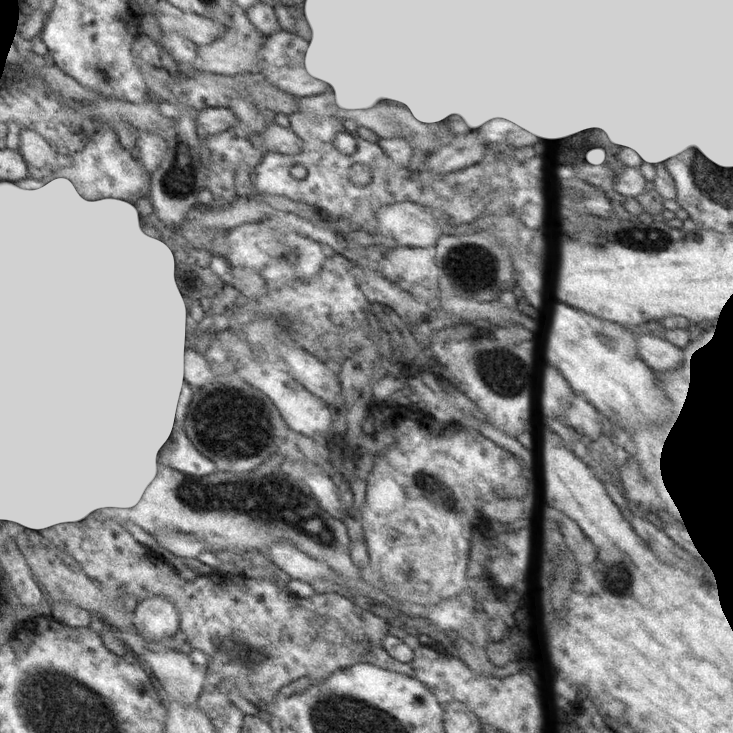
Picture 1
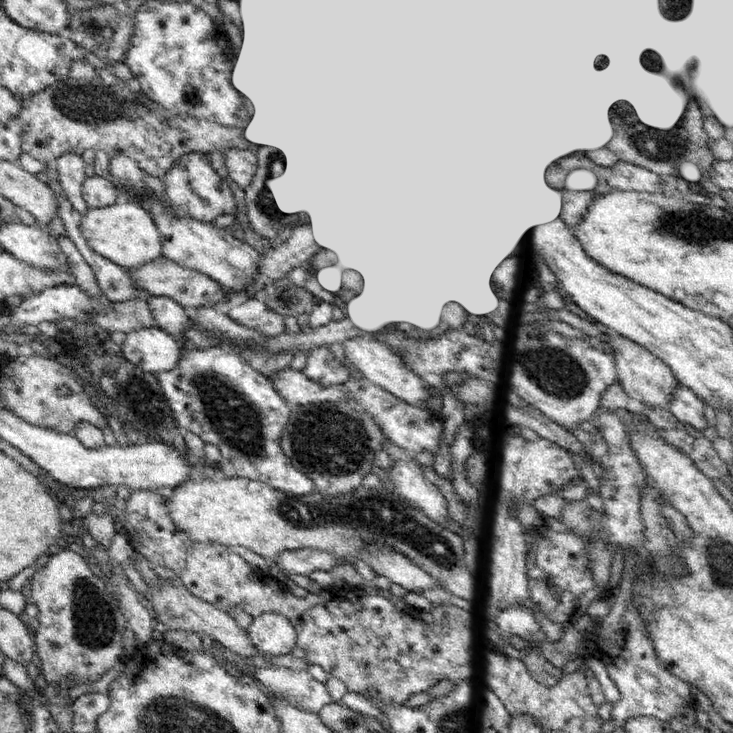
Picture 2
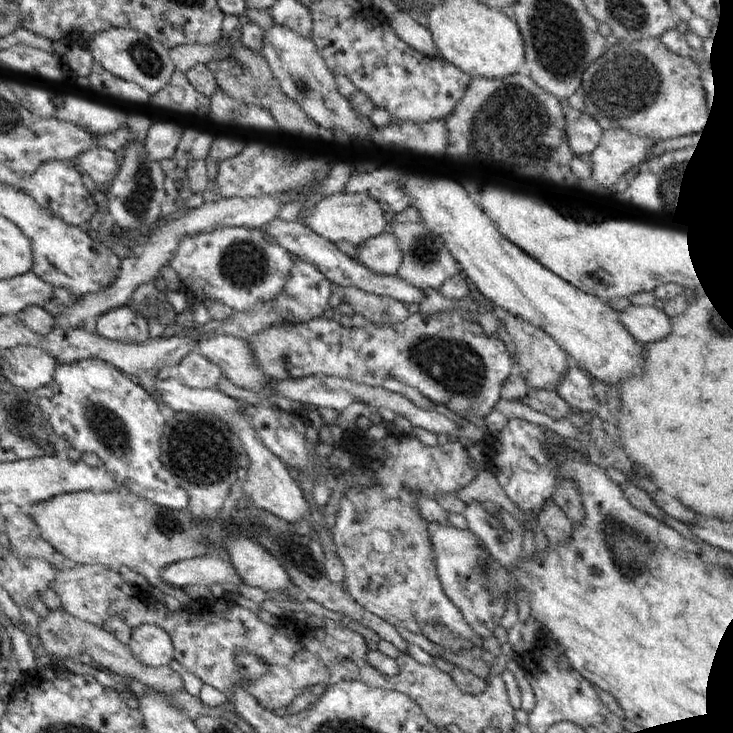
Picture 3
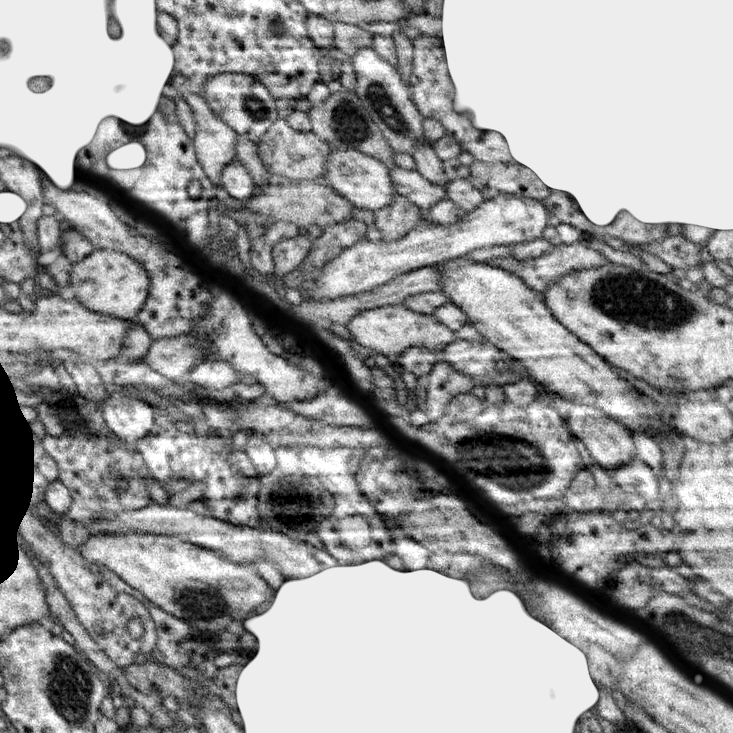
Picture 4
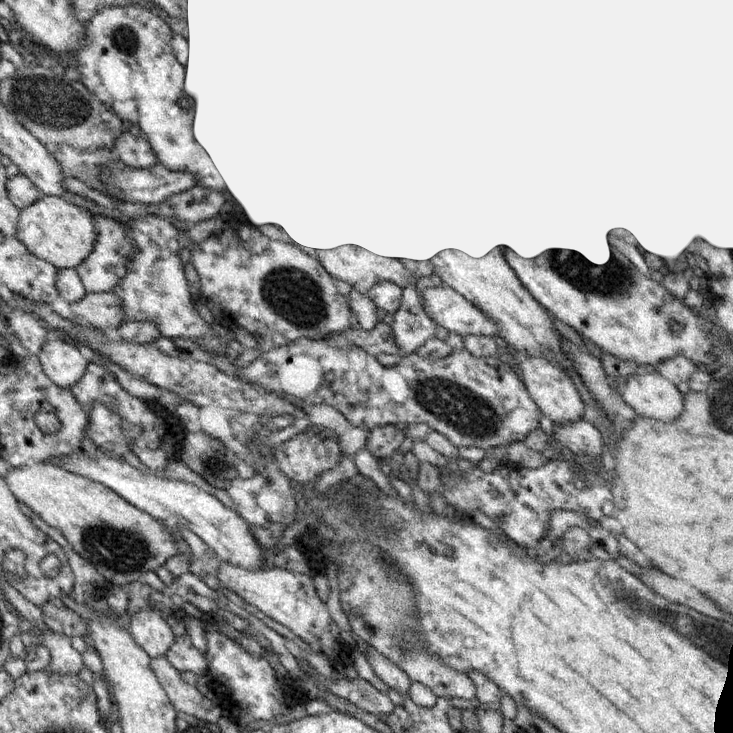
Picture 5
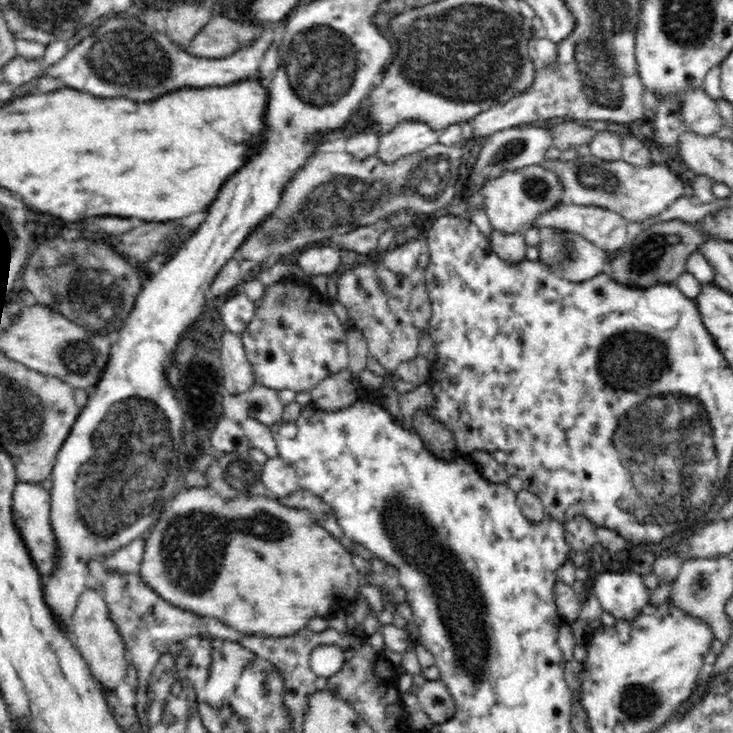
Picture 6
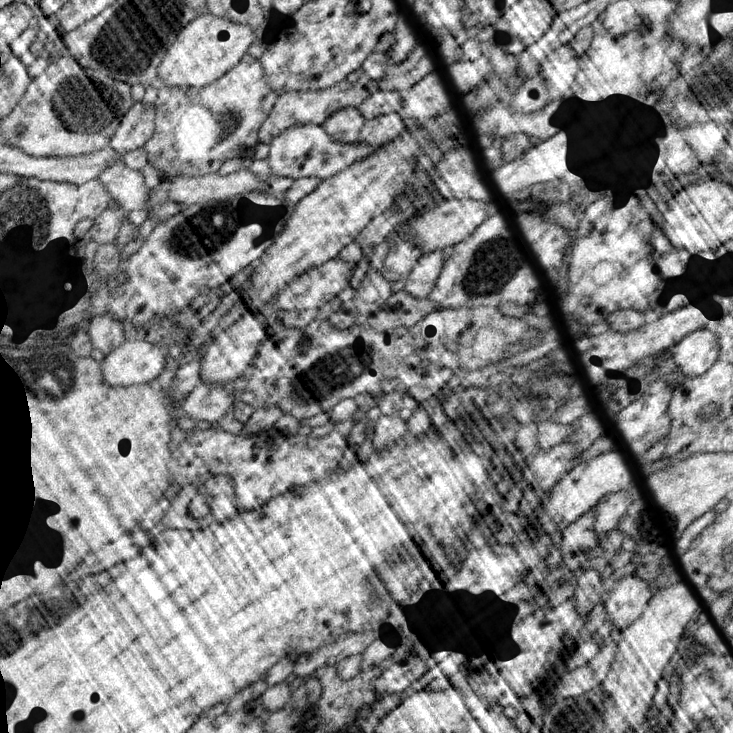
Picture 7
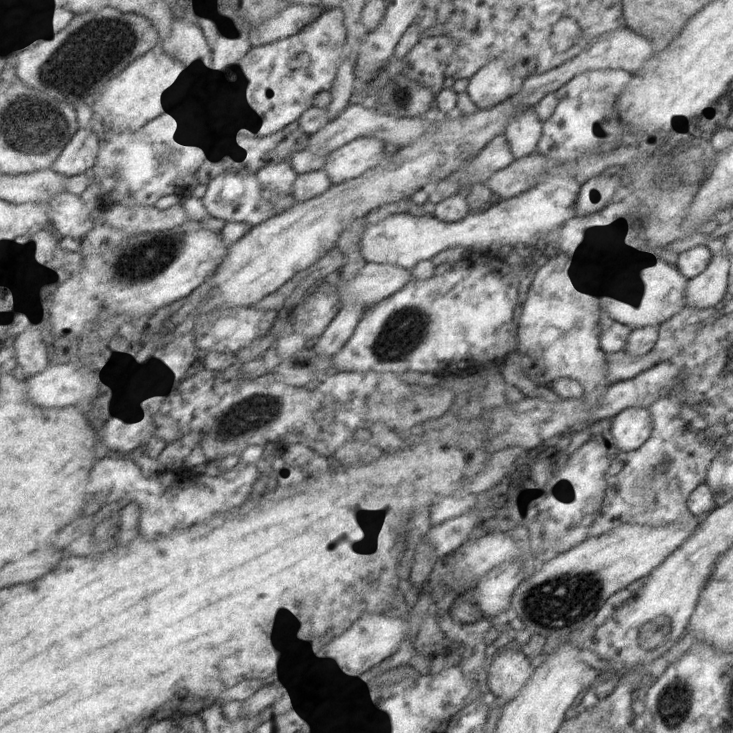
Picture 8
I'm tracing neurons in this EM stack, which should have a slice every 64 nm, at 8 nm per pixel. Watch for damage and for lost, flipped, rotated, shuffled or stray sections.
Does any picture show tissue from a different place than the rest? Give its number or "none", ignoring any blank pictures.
6

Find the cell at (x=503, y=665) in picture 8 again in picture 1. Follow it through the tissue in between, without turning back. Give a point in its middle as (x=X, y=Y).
(x=155, y=622)

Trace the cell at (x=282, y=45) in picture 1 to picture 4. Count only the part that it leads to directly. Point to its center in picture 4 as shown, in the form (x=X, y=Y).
(x=364, y=183)

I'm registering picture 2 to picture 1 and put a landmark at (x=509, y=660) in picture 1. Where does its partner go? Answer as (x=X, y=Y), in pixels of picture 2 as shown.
(x=565, y=660)

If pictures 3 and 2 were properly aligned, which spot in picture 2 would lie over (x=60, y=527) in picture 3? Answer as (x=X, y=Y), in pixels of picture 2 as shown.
(x=181, y=511)

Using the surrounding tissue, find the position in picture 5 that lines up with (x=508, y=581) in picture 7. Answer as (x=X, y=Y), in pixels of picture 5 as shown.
(x=272, y=608)

